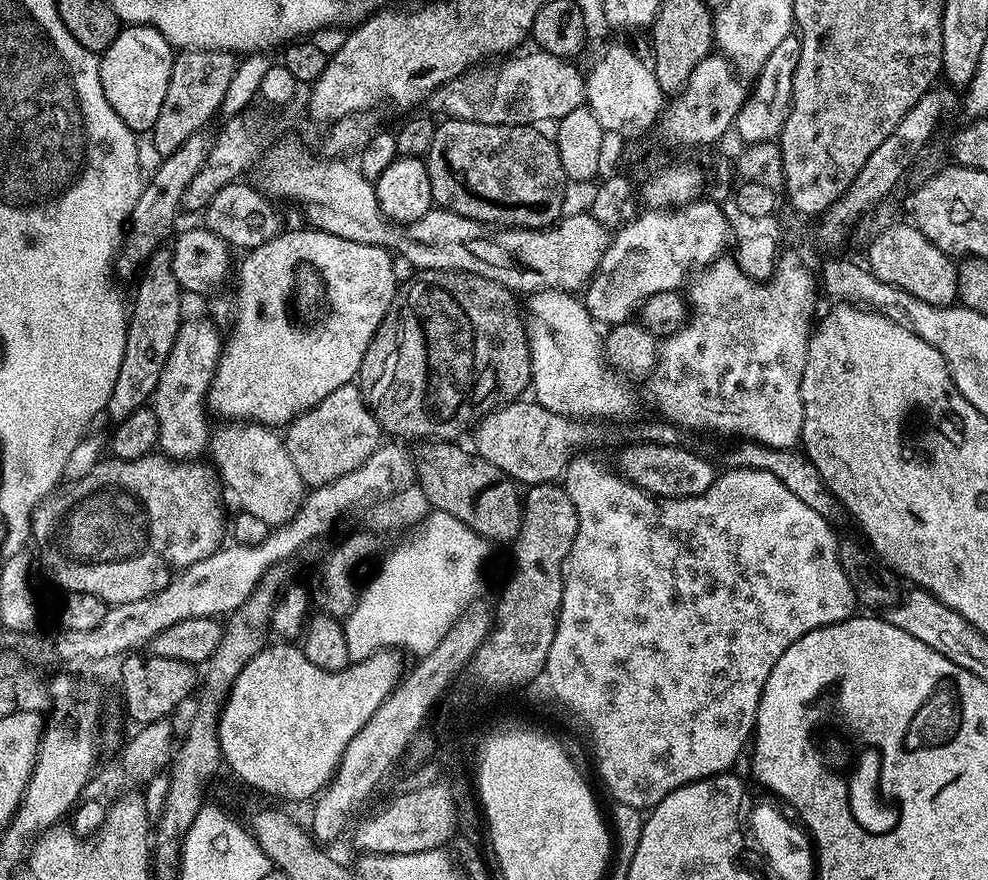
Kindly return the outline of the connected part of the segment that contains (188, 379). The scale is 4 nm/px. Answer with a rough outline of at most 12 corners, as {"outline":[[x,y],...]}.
{"outline":[[208,318],[185,319],[154,397],[159,451],[209,451],[206,401],[222,351]]}

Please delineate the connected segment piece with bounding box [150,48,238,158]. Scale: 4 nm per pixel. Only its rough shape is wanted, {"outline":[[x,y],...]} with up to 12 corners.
{"outline":[[231,52],[175,53],[157,157],[174,154],[220,111],[236,73]]}

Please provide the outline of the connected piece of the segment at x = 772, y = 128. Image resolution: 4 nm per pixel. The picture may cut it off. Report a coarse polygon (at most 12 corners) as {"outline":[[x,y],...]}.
{"outline":[[774,46],[738,110],[745,145],[779,137],[800,46]]}

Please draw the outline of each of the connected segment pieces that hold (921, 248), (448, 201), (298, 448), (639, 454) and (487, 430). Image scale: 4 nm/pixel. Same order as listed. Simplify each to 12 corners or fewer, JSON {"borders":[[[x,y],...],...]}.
{"borders":[[[911,222],[882,229],[866,264],[922,302],[957,303],[953,257]],[[444,118],[432,199],[480,224],[565,215],[551,135]],[[355,383],[282,436],[301,485],[320,488],[382,444]],[[636,442],[619,475],[656,497],[704,494],[718,469],[691,447]],[[521,398],[472,432],[476,454],[518,484],[557,481],[601,423]]]}

